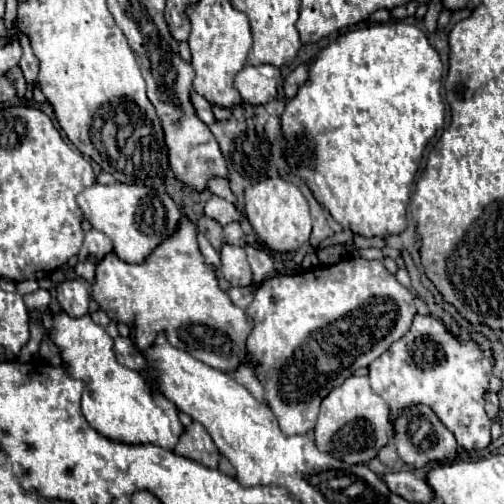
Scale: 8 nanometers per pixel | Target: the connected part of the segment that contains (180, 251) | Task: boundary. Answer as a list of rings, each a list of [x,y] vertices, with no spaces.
[[[188,217],[182,219],[178,231],[158,245],[142,265],[130,265],[114,253],[106,255],[98,265],[92,295],[112,321],[136,327],[136,347],[142,351],[164,331],[174,347],[188,351],[218,371],[234,373],[240,365],[252,365],[246,339],[254,323],[220,289],[218,271],[204,261],[196,243],[196,229]]]

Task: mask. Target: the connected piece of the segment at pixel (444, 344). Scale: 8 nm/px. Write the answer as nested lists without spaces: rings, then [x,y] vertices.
[[[416,315],[412,329],[372,361],[368,371],[374,393],[390,407],[390,421],[396,421],[404,407],[422,403],[432,407],[462,449],[482,451],[490,445],[492,421],[484,411],[484,393],[494,371],[494,359],[492,351],[482,349],[480,343],[458,339],[432,315]]]

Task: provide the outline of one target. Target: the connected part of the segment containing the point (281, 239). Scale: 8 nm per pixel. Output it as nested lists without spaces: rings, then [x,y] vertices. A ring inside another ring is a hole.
[[[280,177],[264,179],[246,189],[244,201],[246,201],[244,209],[246,209],[248,221],[252,223],[260,241],[264,241],[272,251],[280,251],[280,253],[296,251],[308,241],[310,229],[312,229],[310,209],[308,209],[308,201],[304,199],[304,195],[300,193],[300,189],[296,185],[292,185]]]

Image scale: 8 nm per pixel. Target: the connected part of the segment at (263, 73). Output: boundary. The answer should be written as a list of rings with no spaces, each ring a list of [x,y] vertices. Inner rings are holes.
[[[246,65],[234,81],[234,87],[242,95],[244,103],[250,105],[264,105],[278,97],[280,89],[280,69],[274,65]]]

